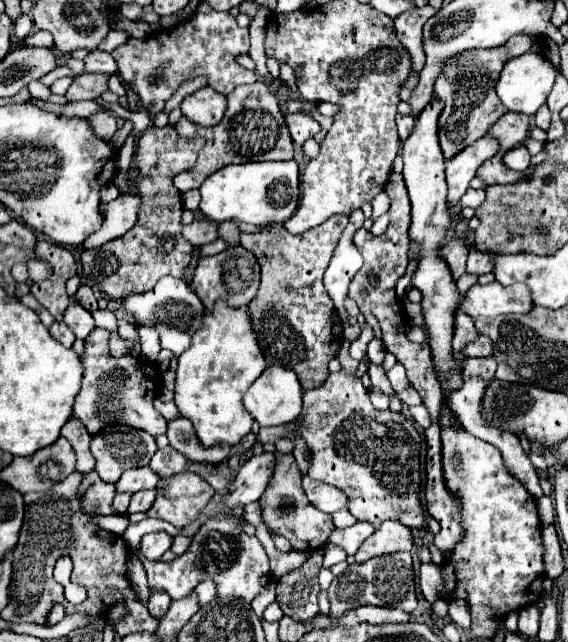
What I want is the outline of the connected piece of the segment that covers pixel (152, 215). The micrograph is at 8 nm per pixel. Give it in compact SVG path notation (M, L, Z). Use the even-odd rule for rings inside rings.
M170 122L162 128L150 126L142 134L138 152L134 154L138 170L134 184L136 192L142 196L138 222L122 238L82 252L84 278L92 288L98 288L112 300L122 300L122 296L144 294L152 290L164 276L174 276L190 284L186 278L186 268L192 260L192 244L188 244L188 240L182 236L182 194L172 184L172 178L196 164L202 146L204 140L200 138L184 140L178 136Z

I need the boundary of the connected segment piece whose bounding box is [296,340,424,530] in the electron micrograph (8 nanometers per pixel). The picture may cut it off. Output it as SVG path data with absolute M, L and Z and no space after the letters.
M344 340L338 352L342 364L340 372L328 376L328 380L304 394L304 410L298 424L298 434L306 440L312 466L308 476L326 484L340 488L348 494L348 510L358 520L366 520L372 526L380 526L384 520L398 520L412 530L420 530L424 524L424 510L420 506L418 488L420 488L420 434L414 424L404 416L392 410L376 410L370 402L368 390L362 386L360 378L354 376L358 360L350 356L350 342Z

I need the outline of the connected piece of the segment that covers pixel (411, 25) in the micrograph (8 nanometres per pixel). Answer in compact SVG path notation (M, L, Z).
M432 6L412 8L412 10L404 12L402 16L398 16L396 24L394 24L400 42L404 44L404 48L410 54L410 60L412 60L410 74L414 74L414 76L420 74L420 68L424 68L424 60L426 60L424 48L422 48L422 26L434 14L436 14L436 10Z

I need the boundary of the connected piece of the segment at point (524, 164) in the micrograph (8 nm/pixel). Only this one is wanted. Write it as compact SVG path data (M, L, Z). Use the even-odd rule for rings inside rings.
M516 146L512 150L508 150L504 154L504 164L512 170L518 170L518 172L524 172L528 166L530 166L530 154L526 150L526 146Z

